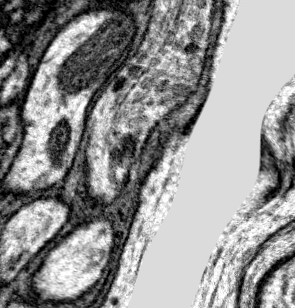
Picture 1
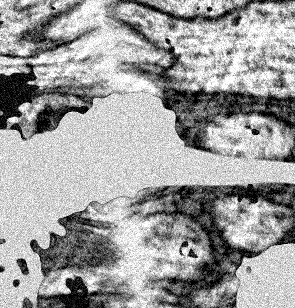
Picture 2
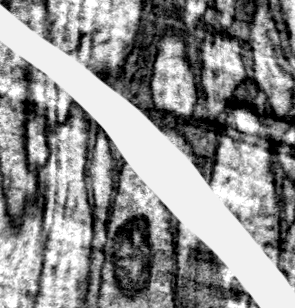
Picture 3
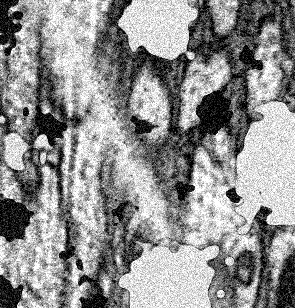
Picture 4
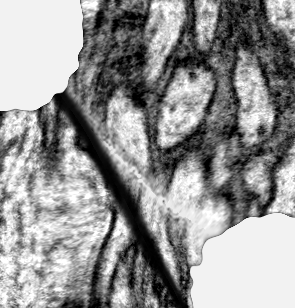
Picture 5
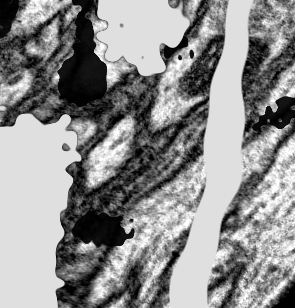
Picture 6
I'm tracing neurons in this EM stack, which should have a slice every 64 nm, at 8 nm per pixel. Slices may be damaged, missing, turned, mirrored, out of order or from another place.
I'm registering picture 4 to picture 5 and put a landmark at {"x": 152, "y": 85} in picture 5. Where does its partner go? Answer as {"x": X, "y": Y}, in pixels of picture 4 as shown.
{"x": 172, "y": 81}

